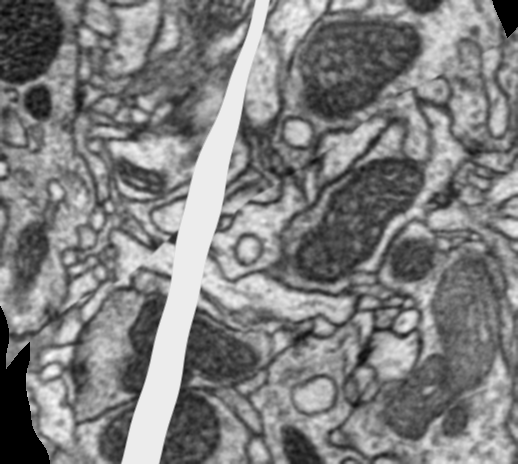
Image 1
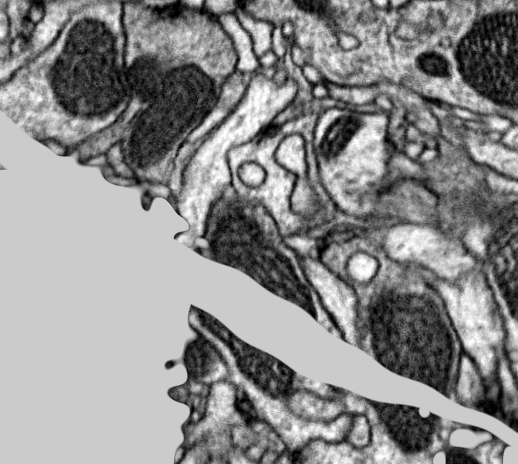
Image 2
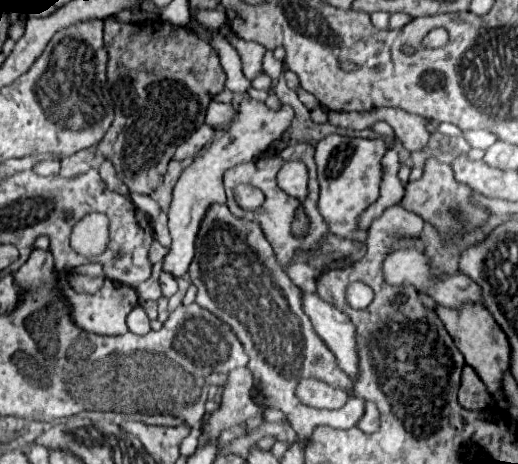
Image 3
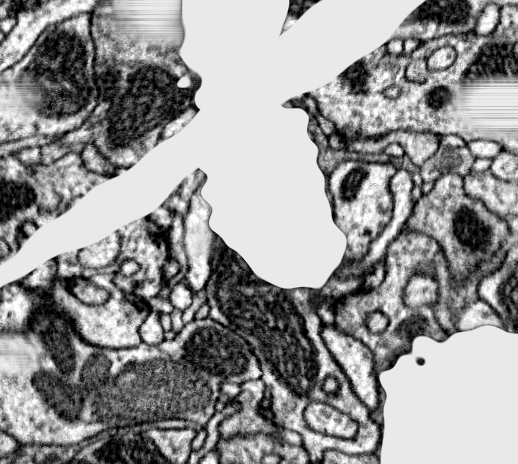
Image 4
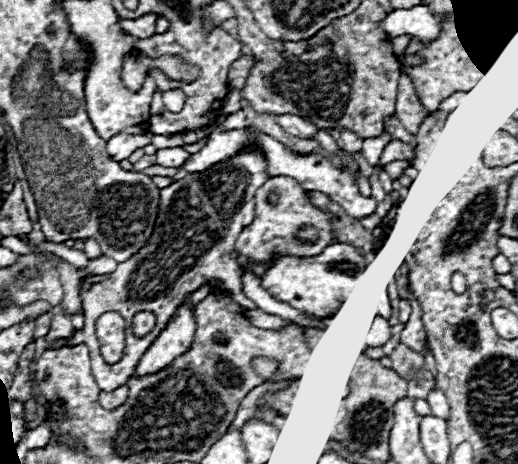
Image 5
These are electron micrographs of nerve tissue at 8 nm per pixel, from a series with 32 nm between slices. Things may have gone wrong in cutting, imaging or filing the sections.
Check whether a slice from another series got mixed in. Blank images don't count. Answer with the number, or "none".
none

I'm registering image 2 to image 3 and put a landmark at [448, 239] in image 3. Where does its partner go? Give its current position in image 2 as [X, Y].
[463, 217]

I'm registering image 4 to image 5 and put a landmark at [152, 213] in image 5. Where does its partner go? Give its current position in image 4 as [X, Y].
[229, 331]

